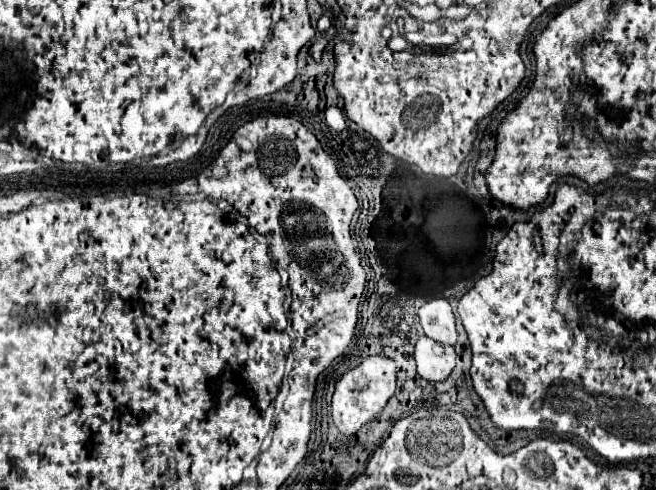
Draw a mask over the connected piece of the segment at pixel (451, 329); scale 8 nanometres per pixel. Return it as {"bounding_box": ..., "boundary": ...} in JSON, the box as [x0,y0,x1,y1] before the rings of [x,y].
{"bounding_box":[419,297,457,345],"boundary":[[[435,297],[421,305],[419,319],[425,335],[441,345],[455,345],[457,343],[457,329],[455,329],[455,315],[447,299]]]}

